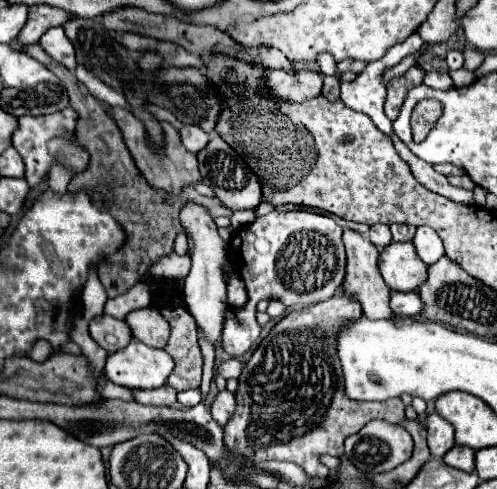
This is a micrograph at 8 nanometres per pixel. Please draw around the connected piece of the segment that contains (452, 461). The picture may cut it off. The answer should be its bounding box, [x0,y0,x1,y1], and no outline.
[444,445,474,471]

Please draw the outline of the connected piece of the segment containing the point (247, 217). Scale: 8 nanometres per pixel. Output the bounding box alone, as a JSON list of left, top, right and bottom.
[230,210,256,230]

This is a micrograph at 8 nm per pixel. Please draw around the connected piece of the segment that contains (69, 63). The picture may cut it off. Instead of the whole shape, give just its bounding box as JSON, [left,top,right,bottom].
[40,27,76,69]

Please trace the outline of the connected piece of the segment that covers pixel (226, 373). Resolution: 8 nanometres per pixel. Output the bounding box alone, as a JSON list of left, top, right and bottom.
[216,359,242,379]

